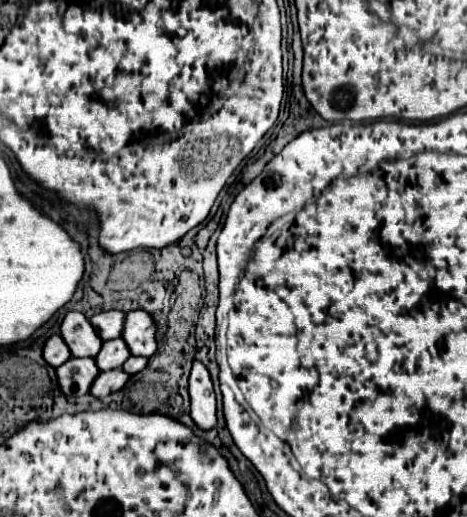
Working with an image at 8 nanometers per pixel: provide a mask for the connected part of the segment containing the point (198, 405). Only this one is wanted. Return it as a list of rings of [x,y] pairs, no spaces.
[[[194,362],[190,374],[190,398],[192,398],[192,420],[200,430],[212,430],[216,426],[216,396],[208,370]]]

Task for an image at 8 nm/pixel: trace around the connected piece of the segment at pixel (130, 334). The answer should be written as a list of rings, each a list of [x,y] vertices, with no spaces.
[[[134,310],[126,314],[122,340],[126,342],[132,356],[150,358],[156,352],[156,324],[144,310]]]

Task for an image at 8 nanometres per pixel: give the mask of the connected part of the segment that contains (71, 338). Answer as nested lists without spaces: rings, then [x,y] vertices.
[[[68,312],[60,326],[60,336],[74,358],[94,358],[100,352],[102,340],[80,312]]]

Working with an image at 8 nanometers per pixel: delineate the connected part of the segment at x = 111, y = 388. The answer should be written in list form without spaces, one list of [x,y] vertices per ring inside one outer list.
[[[108,370],[108,372],[100,372],[96,376],[96,380],[92,382],[92,388],[90,388],[90,394],[94,398],[102,398],[102,396],[108,396],[112,392],[118,392],[126,382],[128,382],[128,374],[124,374],[122,370]]]

